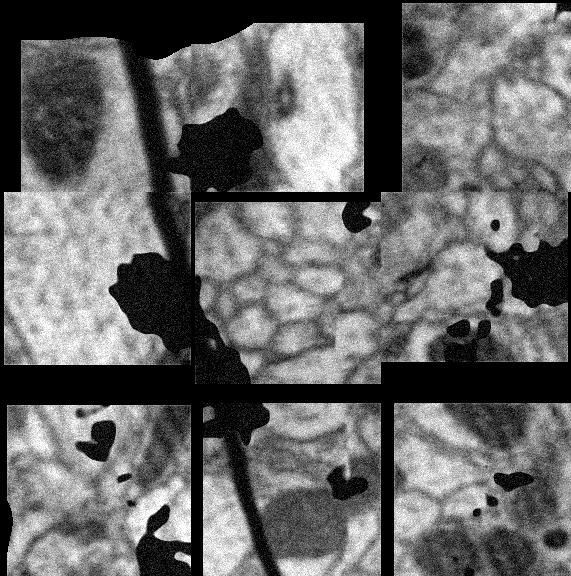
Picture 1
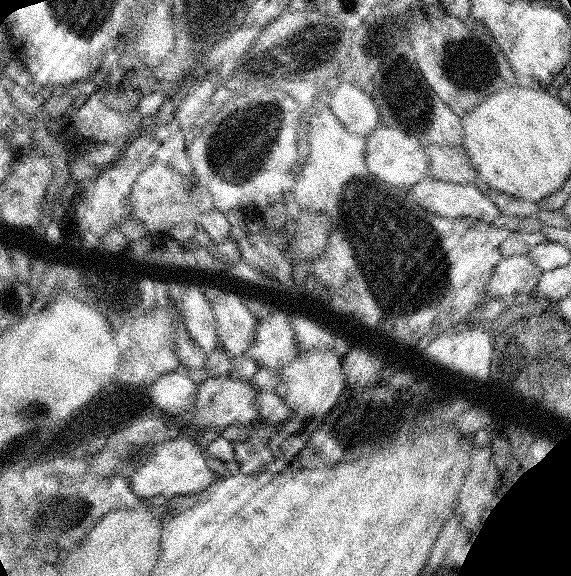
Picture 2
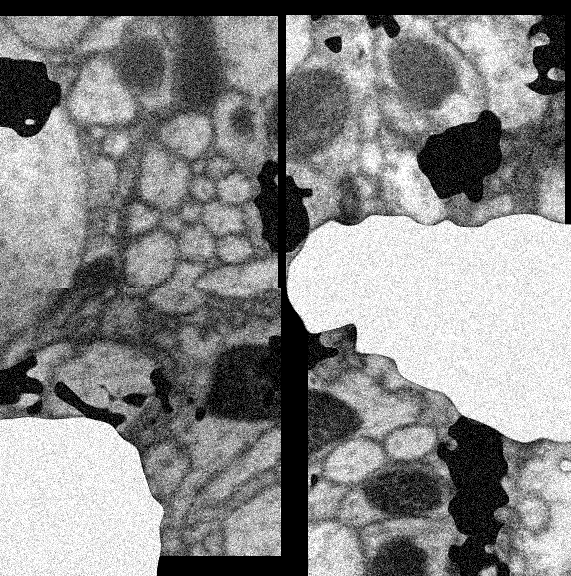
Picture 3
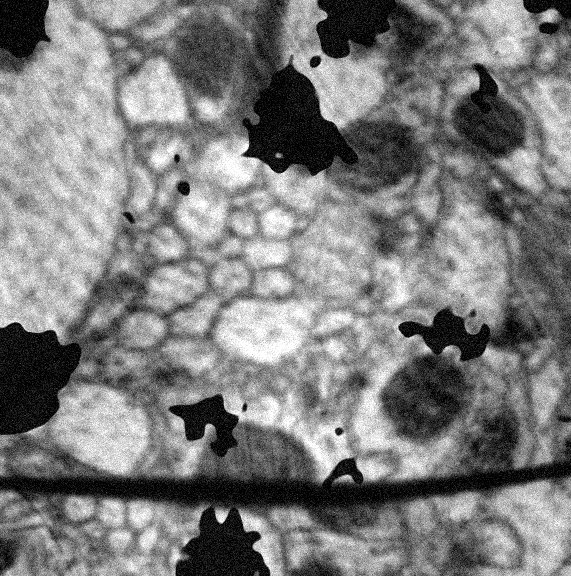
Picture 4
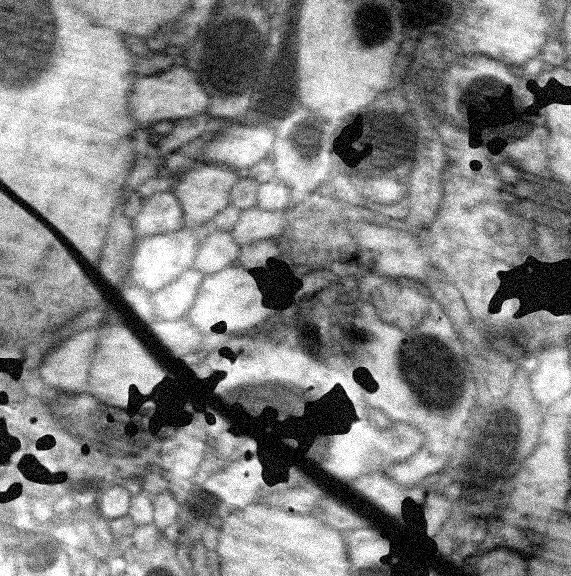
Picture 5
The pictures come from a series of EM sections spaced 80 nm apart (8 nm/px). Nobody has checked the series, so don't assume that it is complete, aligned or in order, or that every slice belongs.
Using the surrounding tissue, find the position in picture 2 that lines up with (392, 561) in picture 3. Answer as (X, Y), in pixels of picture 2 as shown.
(470, 75)

